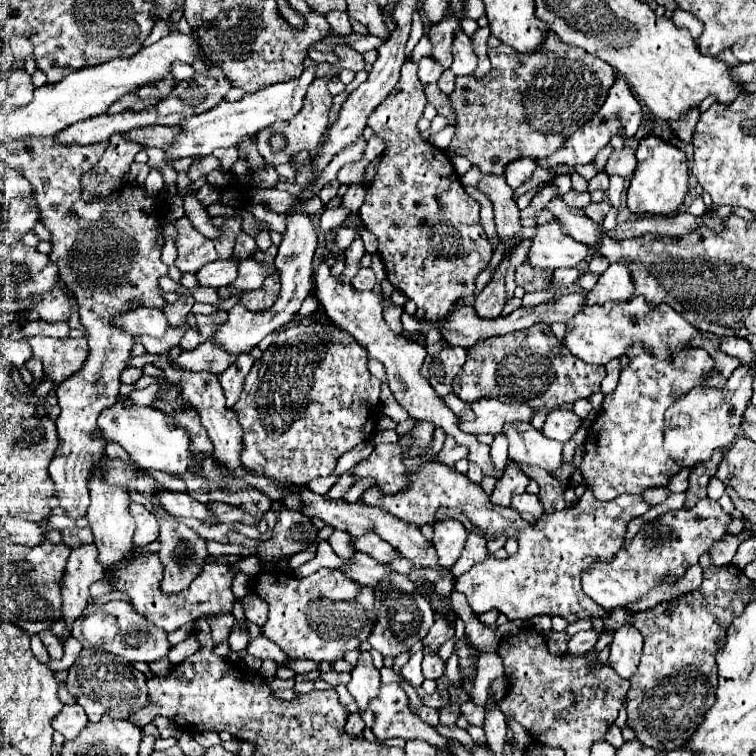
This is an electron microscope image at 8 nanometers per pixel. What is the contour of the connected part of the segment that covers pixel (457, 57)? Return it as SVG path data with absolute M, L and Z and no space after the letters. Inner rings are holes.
M459 29L457 35L455 35L455 41L453 41L453 65L451 65L451 71L455 75L471 75L475 71L477 63L479 63L479 59L475 57L471 37L467 37Z

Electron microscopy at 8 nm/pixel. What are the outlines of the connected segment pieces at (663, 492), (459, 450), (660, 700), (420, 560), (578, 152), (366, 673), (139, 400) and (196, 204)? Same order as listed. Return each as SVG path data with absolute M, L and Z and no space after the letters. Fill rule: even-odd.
M655 487L655 489L645 489L645 491L641 493L641 497L643 497L643 499L647 499L647 503L649 503L649 505L659 505L659 503L663 503L663 501L665 501L669 495L671 495L669 487Z
M447 437L447 439L445 439L443 449L441 449L441 451L439 451L439 455L437 455L437 461L439 461L439 463L443 463L443 465L453 467L459 459L463 459L465 457L467 457L467 449L465 449L465 447L459 447L459 445L453 441L453 437Z
M713 565L703 573L703 585L693 591L693 599L689 595L679 597L677 601L659 603L647 611L637 613L635 627L645 637L645 647L641 655L641 663L631 677L631 689L627 693L627 725L637 733L637 739L649 747L659 751L671 751L687 743L687 737L695 733L699 721L703 721L707 709L715 703L715 689L717 689L717 673L715 673L715 657L719 649L725 645L725 631L731 625L733 617L737 617L743 607L751 601L751 587L753 583L743 575L743 571L735 565Z
M245 477L245 481L251 485L251 487L257 487L259 491L263 491L265 495L269 495L275 503L279 503L279 501L283 501L289 493L297 493L297 491L301 491L301 499L303 499L303 513L307 515L307 517L319 517L319 519L323 519L327 525L331 525L331 527L335 527L335 529L339 529L339 531L347 531L347 533L351 533L353 537L361 537L363 533L367 533L367 531L373 531L375 535L379 535L383 541L387 541L387 543L391 543L403 557L407 557L407 559L411 559L415 565L417 565L417 569L413 569L411 573L409 573L409 579L411 581L415 581L417 585L421 585L421 583L425 583L425 581L431 581L433 585L435 585L435 589L437 589L437 595L449 595L451 593L451 589L453 589L453 583L455 583L455 577L451 575L451 573L439 573L439 563L437 563L437 553L435 553L435 549L433 549L433 545L421 535L421 531L419 531L419 527L415 527L415 525L409 525L409 523L405 523L405 521L401 521L401 519L397 519L397 517L393 517L393 515L389 515L389 513L385 513L385 511L381 511L381 509L373 509L373 507L363 507L361 503L345 503L343 499L329 499L327 495L315 495L315 493L311 493L309 489L305 489L305 487L295 487L295 489L287 489L287 485L283 485L283 489L279 487L279 483L275 485L273 481L269 483L269 481L265 481L265 479L257 479L257 477Z
M617 77L615 83L613 83L611 89L609 89L607 101L605 101L605 105L599 109L599 113L595 113L595 117L593 117L587 125L583 125L581 129L577 129L577 131L565 141L565 145L563 145L557 153L553 153L551 157L545 157L545 159L537 159L537 163L539 163L541 167L551 167L551 165L557 165L557 163L567 163L567 165L571 165L571 167L587 165L587 163L591 163L591 161L595 159L595 155L597 155L603 147L607 147L607 145L611 143L611 137L613 137L613 135L621 135L621 137L625 137L625 139L633 137L635 131L637 131L639 125L641 125L641 117L643 117L641 105L639 105L637 99L633 97L633 93L631 93L631 89L627 87L627 83L625 83L621 77Z
M361 653L359 663L351 671L351 683L347 685L359 709L369 709L369 703L379 695L381 675L371 663L371 653Z
M156 382L150 384L148 387L142 390L135 390L123 397L122 401L130 399L133 404L139 406L150 406L152 402L157 400L159 387Z
M195 196L184 197L183 202L185 215L197 231L210 239L216 239L221 235L222 231L218 227L212 226L211 216Z

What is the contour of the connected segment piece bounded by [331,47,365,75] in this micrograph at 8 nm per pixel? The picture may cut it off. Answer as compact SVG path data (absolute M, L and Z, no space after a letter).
M337 47L335 49L335 55L341 59L341 63L339 65L333 65L333 75L337 75L341 69L353 69L353 71L361 71L363 67L365 67L365 63L363 63L363 55L359 55L359 53L355 53L353 49L349 49L349 47Z

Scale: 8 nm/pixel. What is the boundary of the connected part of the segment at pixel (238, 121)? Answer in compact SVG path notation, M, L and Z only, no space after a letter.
M307 67L299 79L291 79L285 83L275 83L275 85L267 85L261 87L255 93L247 93L241 101L237 103L227 103L221 101L219 105L215 105L213 109L189 117L181 123L183 133L175 139L173 147L167 151L169 159L181 159L181 157L193 157L193 155L211 155L213 149L217 147L235 147L239 145L247 135L257 135L259 131L267 129L269 125L273 125L275 121L287 121L293 119L303 105L303 97L311 85L311 81L315 79L315 67Z

